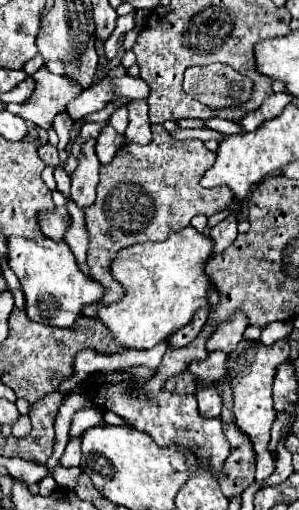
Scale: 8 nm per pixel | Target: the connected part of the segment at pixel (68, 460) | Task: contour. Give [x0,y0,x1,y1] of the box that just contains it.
[60,438,82,468]

